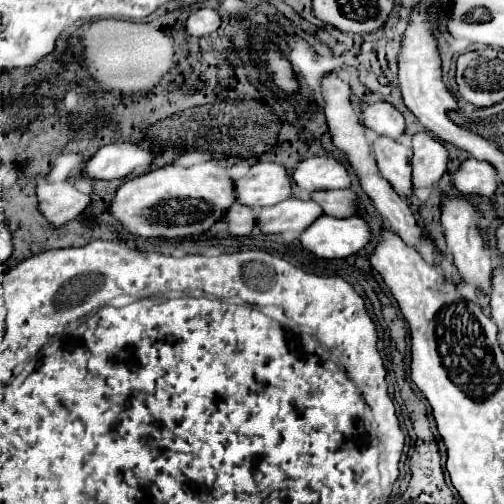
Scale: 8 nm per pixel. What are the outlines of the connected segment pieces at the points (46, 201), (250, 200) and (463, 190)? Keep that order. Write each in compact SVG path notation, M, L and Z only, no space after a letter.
M40 181L36 193L40 211L56 227L62 227L68 221L76 219L92 203L92 197L78 191L72 181Z
M258 161L250 171L236 181L238 201L260 211L292 197L292 179L284 165L276 161Z
M470 157L454 173L452 183L460 195L490 197L498 187L498 177L496 177L496 169L488 161L478 161Z

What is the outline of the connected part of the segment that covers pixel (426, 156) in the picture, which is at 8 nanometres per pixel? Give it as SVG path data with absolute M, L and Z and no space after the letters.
M422 131L412 137L412 181L414 187L430 187L440 181L448 163L448 149L432 133Z

